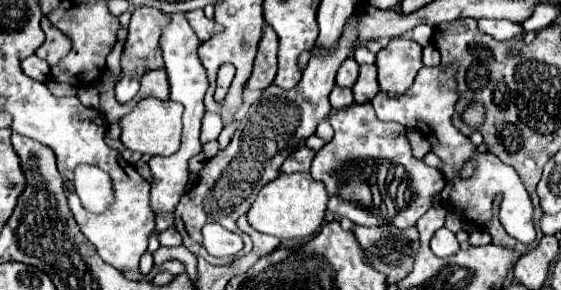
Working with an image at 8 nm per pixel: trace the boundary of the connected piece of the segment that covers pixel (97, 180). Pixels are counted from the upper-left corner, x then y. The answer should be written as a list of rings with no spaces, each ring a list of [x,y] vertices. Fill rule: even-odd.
[[[86,164],[78,166],[74,186],[76,186],[76,194],[82,200],[82,206],[94,214],[106,212],[106,208],[114,200],[112,180],[100,168],[86,166]]]

